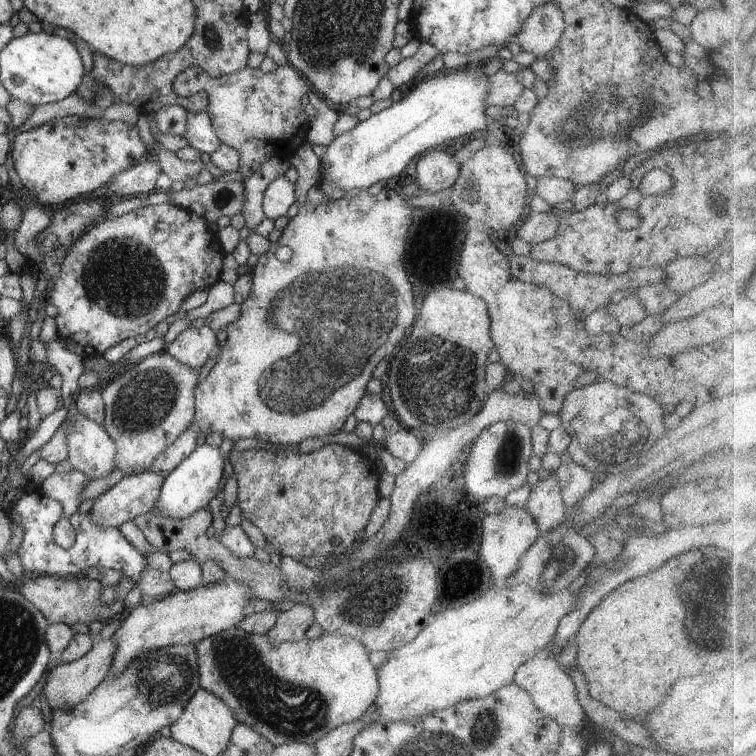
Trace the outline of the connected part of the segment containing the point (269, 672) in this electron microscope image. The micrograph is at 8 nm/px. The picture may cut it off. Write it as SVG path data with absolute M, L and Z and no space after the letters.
M232 627L203 638L194 646L202 688L225 702L241 725L251 727L274 747L290 741L313 745L341 724L359 720L370 712L380 688L377 668L370 662L366 647L347 636L322 633L315 639L277 643L266 635L247 633Z

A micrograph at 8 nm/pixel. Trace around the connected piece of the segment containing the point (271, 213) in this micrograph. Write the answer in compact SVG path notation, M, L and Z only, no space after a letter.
M284 174L277 176L267 187L263 196L263 211L267 218L276 220L294 211L296 201L294 184Z

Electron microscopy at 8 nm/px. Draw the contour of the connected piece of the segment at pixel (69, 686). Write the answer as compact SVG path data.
M97 638L92 648L82 658L71 663L59 662L51 670L43 687L42 694L46 697L51 710L62 709L63 711L70 711L77 704L86 700L86 697L105 680L116 649L117 645L113 641L113 638L109 640L100 640Z

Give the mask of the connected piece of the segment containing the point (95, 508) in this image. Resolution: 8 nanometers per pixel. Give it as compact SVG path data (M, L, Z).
M149 470L135 476L124 477L106 492L98 495L89 510L91 519L97 525L105 525L105 528L118 529L124 522L132 520L135 516L147 513L155 506L165 478L162 473L153 473Z

